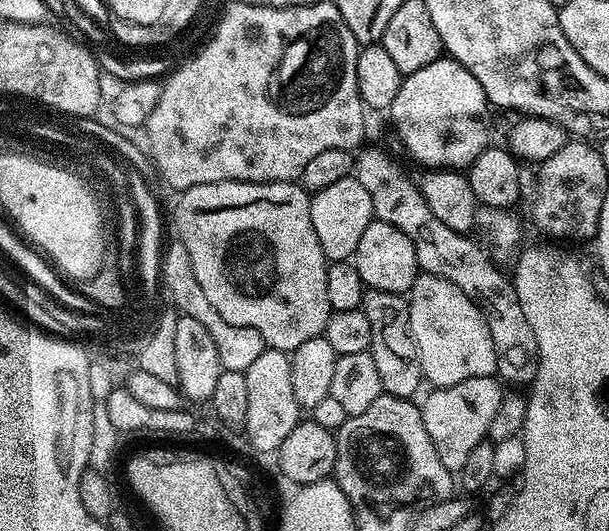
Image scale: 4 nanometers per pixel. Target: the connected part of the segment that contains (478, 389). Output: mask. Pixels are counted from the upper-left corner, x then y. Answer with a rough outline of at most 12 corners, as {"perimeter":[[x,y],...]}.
{"perimeter":[[494,375],[421,400],[440,461],[460,472],[504,394]]}

